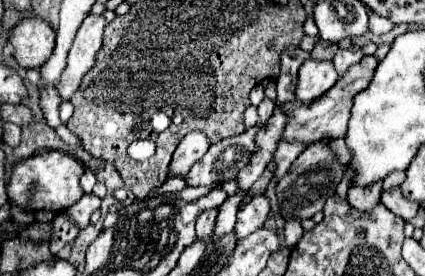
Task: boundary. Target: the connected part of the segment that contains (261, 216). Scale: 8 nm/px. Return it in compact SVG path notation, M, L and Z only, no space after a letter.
M256 196L256 198L248 200L238 210L236 228L234 228L238 238L246 238L254 230L258 230L258 226L264 226L264 220L268 218L268 212L270 212L270 202L268 202L266 196Z

